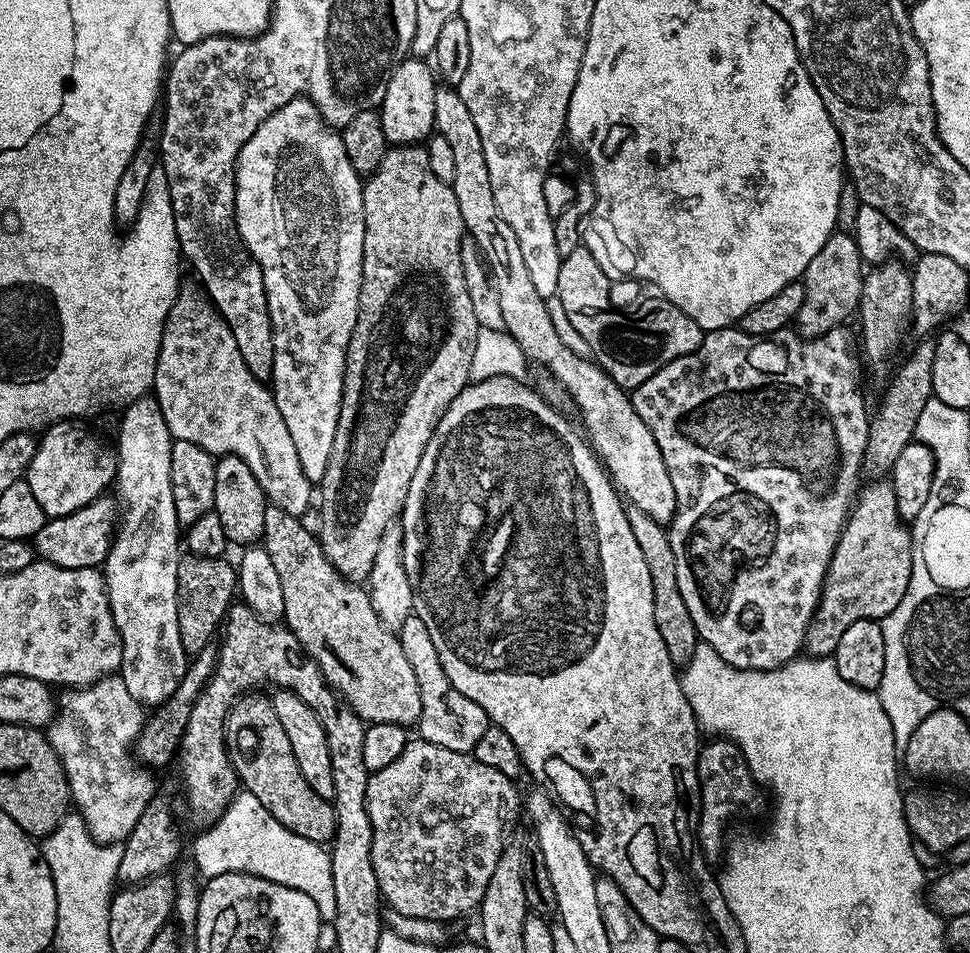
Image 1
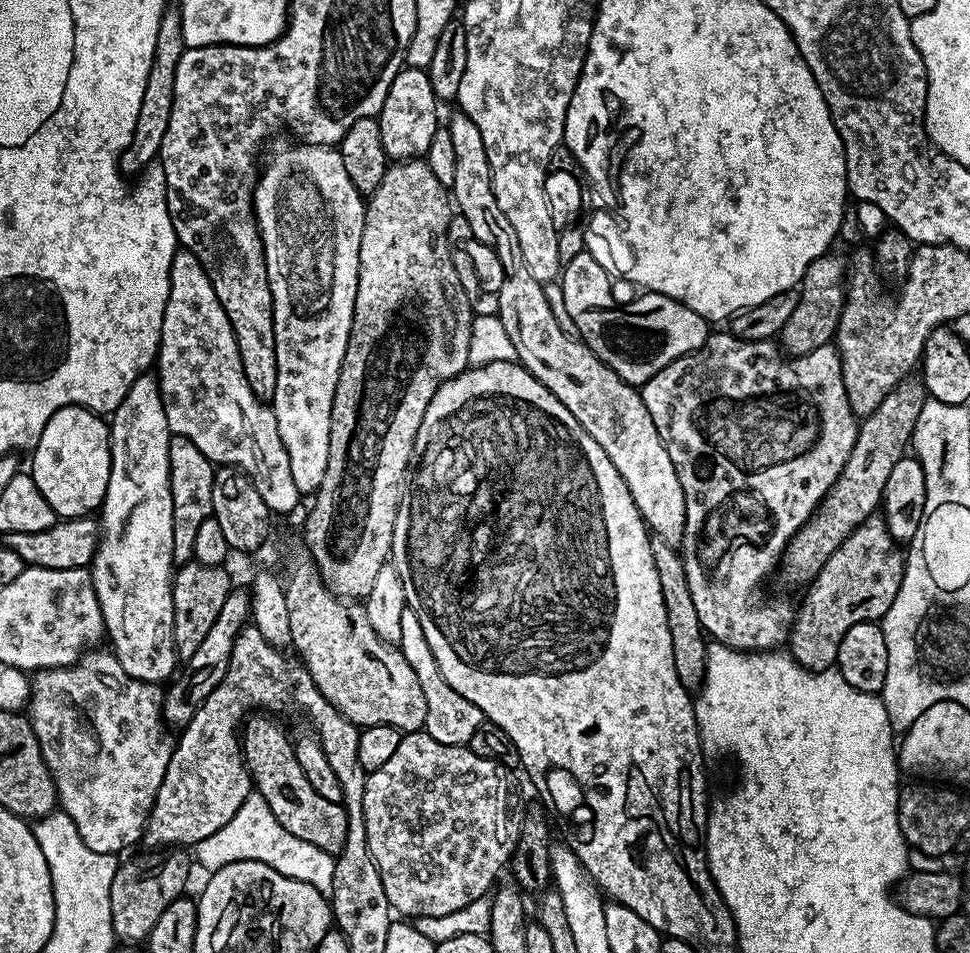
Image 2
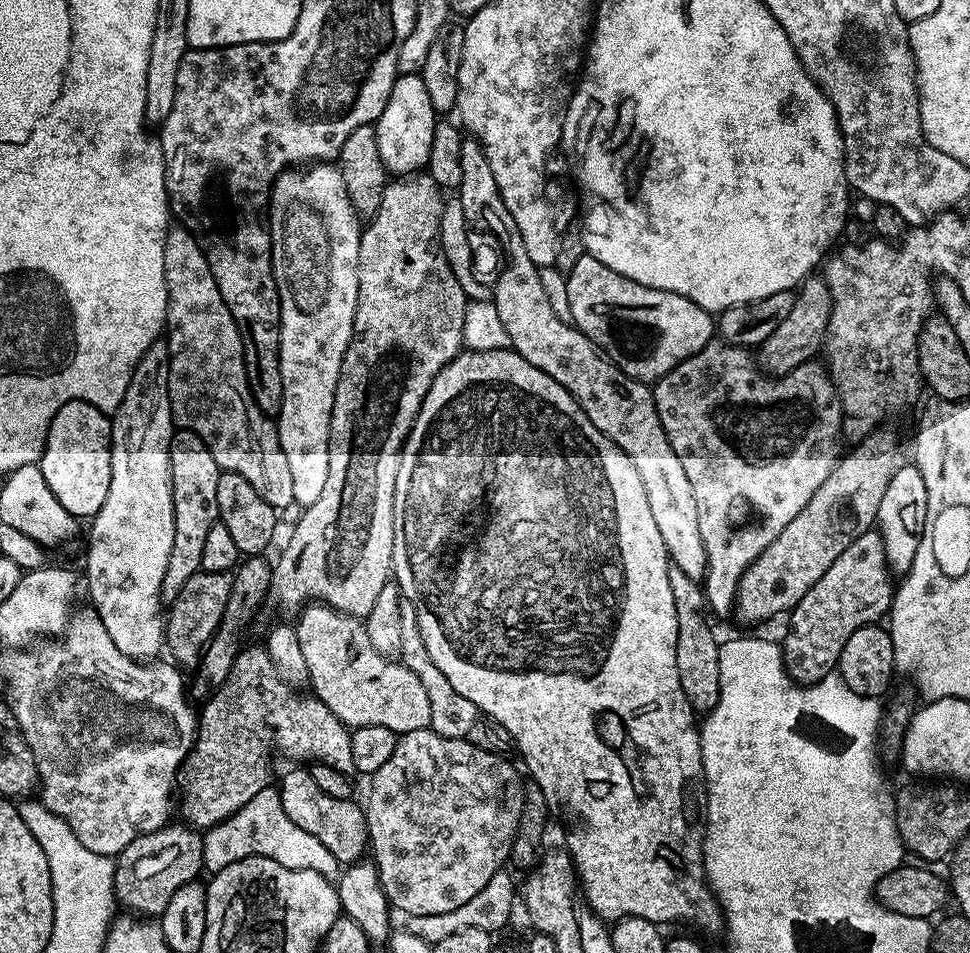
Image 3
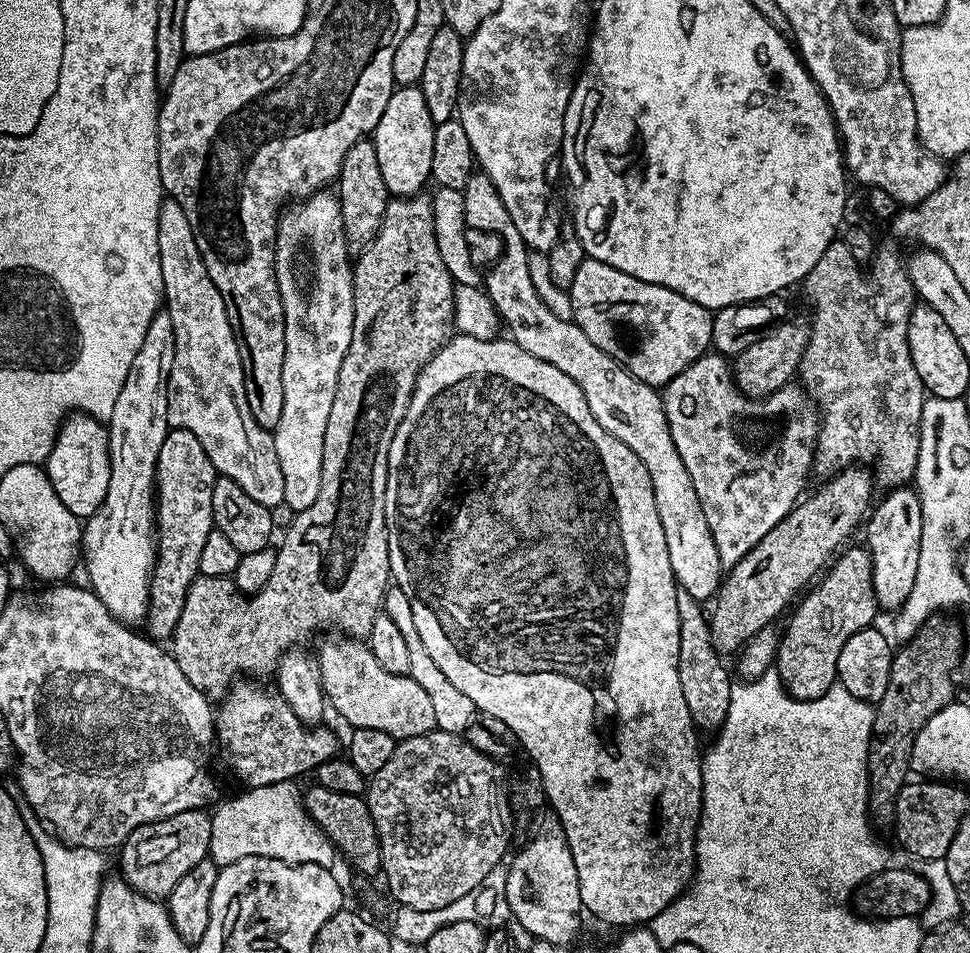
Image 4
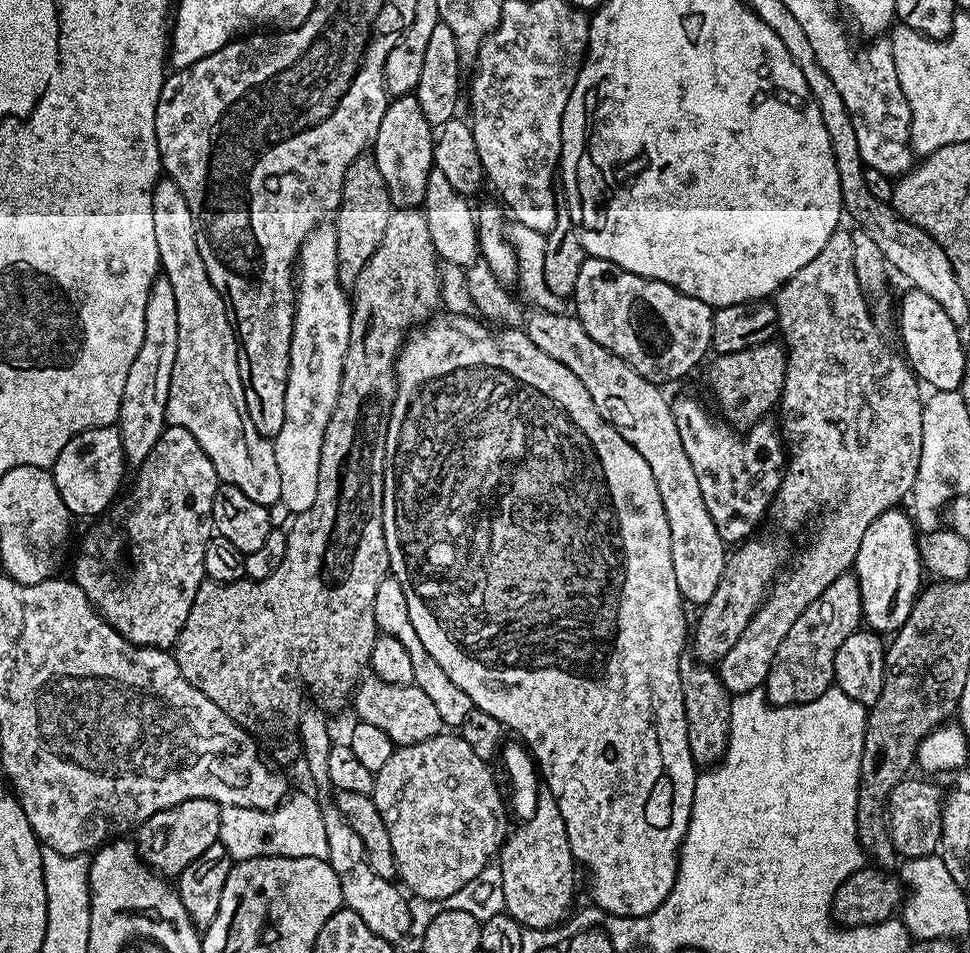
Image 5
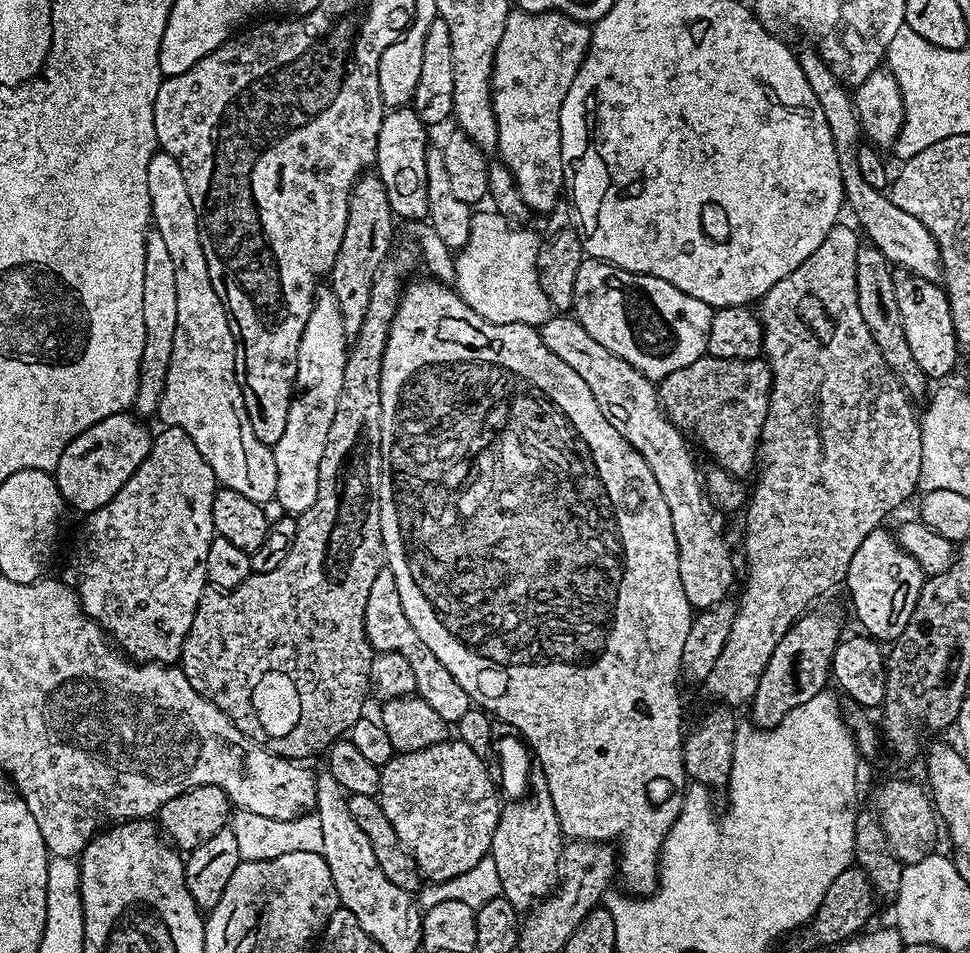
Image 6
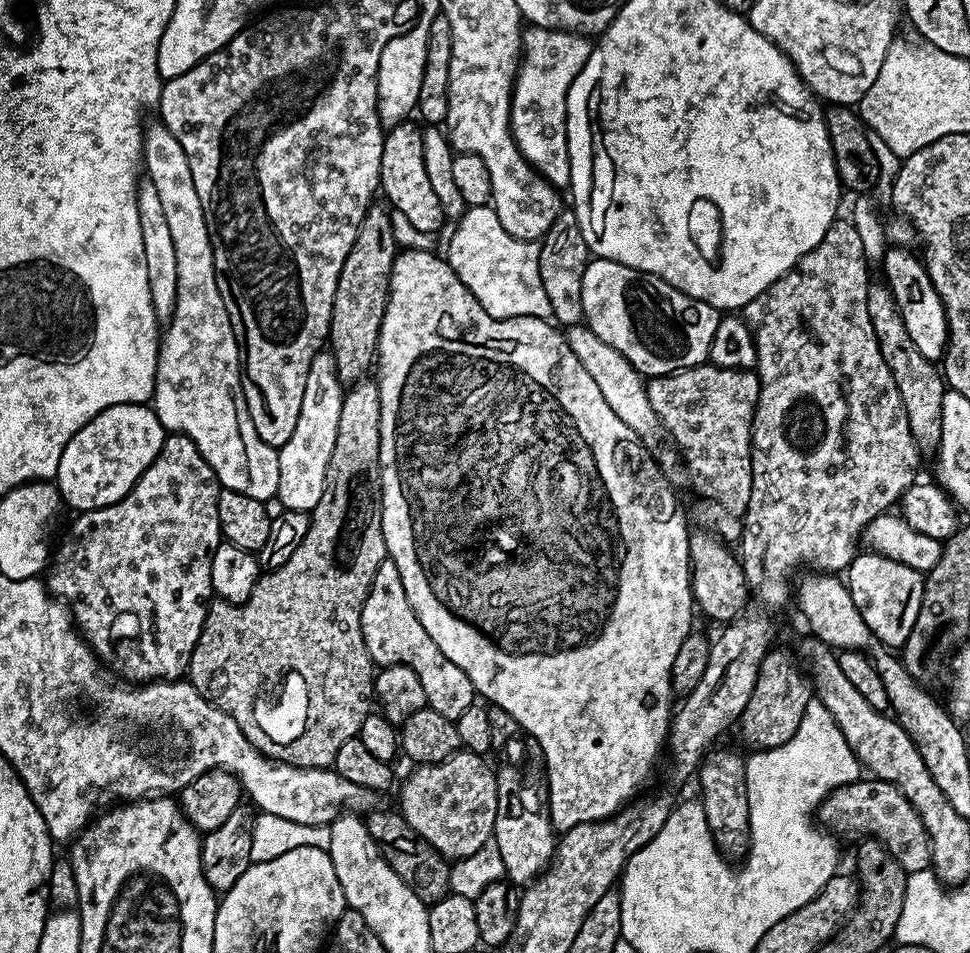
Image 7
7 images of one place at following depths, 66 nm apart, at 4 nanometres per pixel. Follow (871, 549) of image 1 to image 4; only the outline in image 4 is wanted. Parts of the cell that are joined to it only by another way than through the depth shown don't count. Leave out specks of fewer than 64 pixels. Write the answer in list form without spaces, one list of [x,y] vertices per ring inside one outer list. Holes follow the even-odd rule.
[[[845,547],[819,577],[819,582],[813,592],[803,593],[804,601],[800,605],[791,609],[792,617],[784,628],[784,636],[782,632],[779,637],[776,649],[774,671],[780,676],[785,692],[795,700],[817,700],[837,683],[838,654],[842,654],[846,638],[869,627],[878,613],[872,585],[872,555],[867,547]]]

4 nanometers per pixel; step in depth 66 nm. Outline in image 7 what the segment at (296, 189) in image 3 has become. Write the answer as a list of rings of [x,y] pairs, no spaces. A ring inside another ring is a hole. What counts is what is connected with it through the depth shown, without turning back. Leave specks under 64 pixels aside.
[[[321,350],[310,362],[310,370],[306,374],[306,391],[302,393],[302,410],[298,414],[298,422],[294,426],[294,434],[290,434],[290,442],[278,449],[280,453],[280,469],[278,470],[278,490],[276,496],[284,503],[289,512],[311,513],[324,493],[326,486],[326,470],[330,466],[330,454],[334,454],[334,442],[338,438],[338,418],[342,414],[342,402],[345,389],[336,376],[336,367],[331,351]]]

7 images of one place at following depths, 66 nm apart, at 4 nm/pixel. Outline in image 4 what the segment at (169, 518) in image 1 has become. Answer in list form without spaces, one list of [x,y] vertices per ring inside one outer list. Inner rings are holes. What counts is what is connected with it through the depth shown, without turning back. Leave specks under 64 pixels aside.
[[[161,310],[156,313],[156,316],[150,322],[150,326],[146,330],[146,338],[142,338],[142,350],[138,350],[138,354],[134,357],[134,366],[130,366],[130,374],[126,374],[126,382],[122,382],[122,394],[118,394],[118,402],[114,402],[112,419],[107,421],[108,445],[112,455],[110,486],[106,490],[106,498],[102,502],[102,506],[98,506],[98,510],[93,516],[87,517],[86,523],[82,528],[82,556],[86,564],[88,560],[89,581],[87,580],[87,583],[92,591],[95,592],[96,597],[102,602],[102,606],[106,606],[106,610],[110,610],[110,614],[115,620],[127,626],[136,626],[134,624],[143,625],[145,623],[152,594],[152,568],[156,565],[156,533],[158,531],[156,523],[156,509],[158,507],[156,463],[158,462],[158,454],[162,450],[162,442],[170,430],[168,427],[168,379],[170,378],[170,366],[174,366],[174,322],[170,320],[170,314],[166,310]]]

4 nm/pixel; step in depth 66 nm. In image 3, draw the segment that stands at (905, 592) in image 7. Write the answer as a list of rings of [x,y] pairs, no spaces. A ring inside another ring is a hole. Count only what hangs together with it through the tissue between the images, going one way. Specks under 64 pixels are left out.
[[[904,462],[897,468],[890,484],[878,505],[875,527],[878,529],[889,569],[893,573],[903,574],[910,570],[914,562],[914,554],[920,545],[926,522],[926,482],[922,482],[922,474],[915,463]]]

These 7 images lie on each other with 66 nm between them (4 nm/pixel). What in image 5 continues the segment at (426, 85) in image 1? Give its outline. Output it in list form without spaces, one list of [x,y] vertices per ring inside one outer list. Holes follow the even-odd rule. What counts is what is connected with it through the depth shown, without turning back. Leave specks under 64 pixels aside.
[[[415,95],[395,97],[389,103],[386,114],[382,114],[382,122],[374,141],[374,155],[396,208],[420,208],[423,205],[430,191],[428,175],[434,172],[433,143],[433,125],[426,122],[426,114],[422,114],[422,106],[418,106]]]

